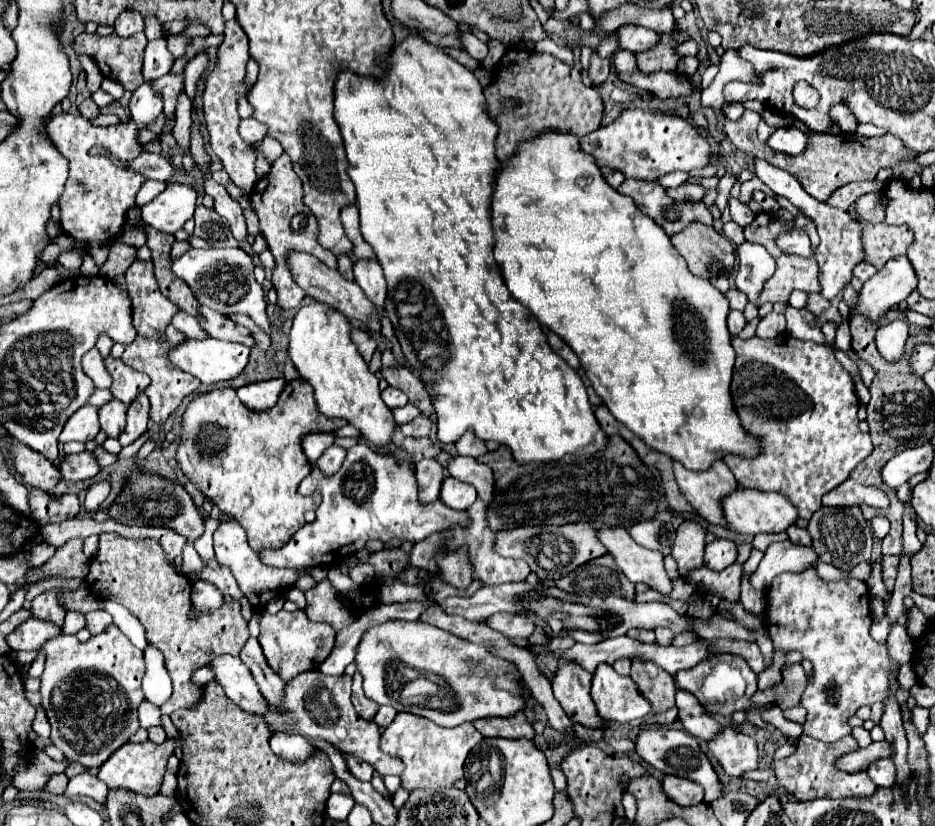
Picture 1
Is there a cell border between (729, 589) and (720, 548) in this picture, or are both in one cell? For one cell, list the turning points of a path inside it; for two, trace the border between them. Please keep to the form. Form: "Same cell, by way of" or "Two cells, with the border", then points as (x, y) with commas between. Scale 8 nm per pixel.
Two cells, with the border (703, 566), (708, 567), (709, 570), (720, 572), (724, 569), (727, 569), (728, 567), (730, 567), (730, 565), (733, 565), (736, 562)

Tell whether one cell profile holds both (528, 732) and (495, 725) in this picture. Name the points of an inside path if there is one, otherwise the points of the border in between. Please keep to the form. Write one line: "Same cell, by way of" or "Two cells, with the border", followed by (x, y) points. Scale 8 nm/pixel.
Same cell, by way of (522, 733)

